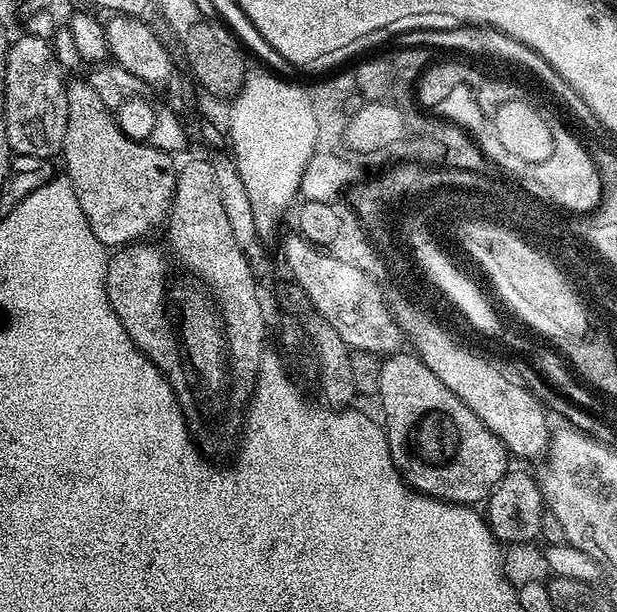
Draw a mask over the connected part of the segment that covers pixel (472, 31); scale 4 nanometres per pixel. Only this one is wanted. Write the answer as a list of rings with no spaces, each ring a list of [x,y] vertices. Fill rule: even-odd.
[[[460,24],[455,28],[457,30],[408,30],[398,42],[401,47],[422,47],[426,42],[443,43],[445,44],[445,51],[448,52],[452,52],[452,50],[469,50],[472,54],[488,53],[492,58],[505,58],[506,61],[513,62],[514,65],[521,66],[524,70],[529,70],[534,77],[549,82],[549,92],[557,94],[582,121],[589,123],[593,121],[590,108],[582,100],[582,96],[578,96],[578,92],[574,92],[574,88],[570,88],[570,84],[566,84],[566,80],[562,80],[562,76],[556,74],[556,69],[542,56],[538,56],[538,52],[534,52],[526,44],[514,40],[510,35],[503,34],[501,30],[481,28],[476,24]]]

